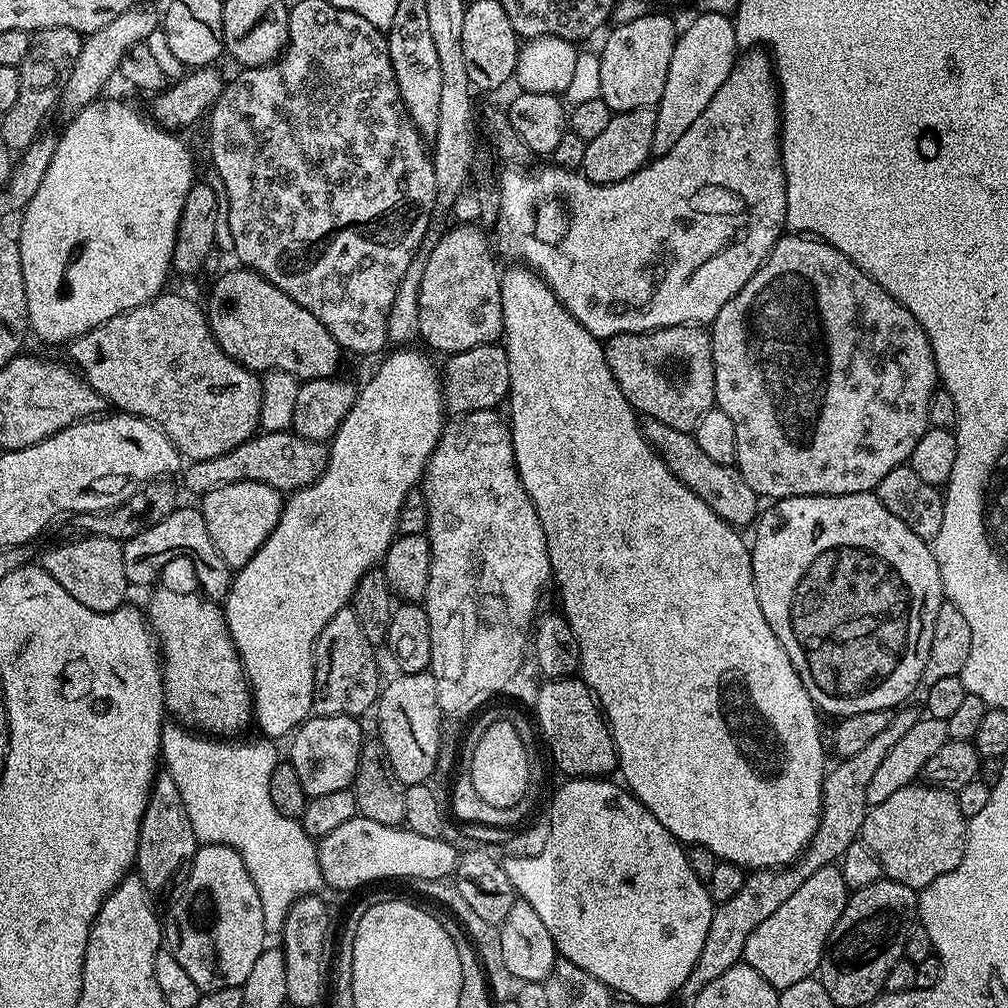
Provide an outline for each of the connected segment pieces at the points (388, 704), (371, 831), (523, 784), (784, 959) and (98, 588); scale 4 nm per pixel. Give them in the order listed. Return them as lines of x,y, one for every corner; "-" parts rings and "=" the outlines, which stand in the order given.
431,671
405,672
383,685
374,713
380,719
378,739
394,766
394,774
405,786
422,784
436,771
440,749
442,713
436,697
436,683
=
358,814
330,830
330,834
319,837
316,853
325,885
348,892
371,880
392,880
395,876
409,876
412,882
451,877
456,870
458,851
446,841
422,838
422,834
414,834
407,826
382,826
=
499,720
489,726
482,734
482,738
471,745
470,750
472,750
472,761
466,768
466,775
470,778
474,790
478,790
478,798
490,802
490,806
506,807
514,806
514,802
522,802
522,798
529,795
528,783
534,779
534,773
528,764
526,747
523,745
522,739
518,738
518,731
510,722
=
829,866
822,870
814,870
750,938
746,938
746,946
742,957
766,982
770,982
778,990
794,986
794,982
815,977
824,957
824,947
828,944
830,934
842,918
842,910
848,904
850,889
843,880
841,869
=
91,534
79,538
81,540
68,540
65,544
56,544
46,549
38,563
50,575
58,578
58,583
73,598
78,598
82,606
95,612
112,612
125,603
124,595
130,591
126,570
122,566
121,541

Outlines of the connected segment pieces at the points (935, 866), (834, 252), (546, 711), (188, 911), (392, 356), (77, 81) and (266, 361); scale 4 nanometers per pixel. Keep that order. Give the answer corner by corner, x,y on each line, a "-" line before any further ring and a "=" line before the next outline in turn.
913,782
890,794
886,802
871,805
860,834
865,846
874,850
887,879
919,890
962,862
968,820
958,806
955,792
933,788
927,782
=
807,234
781,235
780,241
772,247
772,253
764,260
763,266
756,271
754,278
750,278
750,282
746,282
746,286
742,286
742,290
738,290
738,294
734,294
734,298
730,302
726,302
726,306
722,306
722,310
718,310
715,320
710,325
710,335
712,338
712,361
714,362
715,407
720,408
722,414
727,414
730,417
730,422
734,422
734,439
738,441
738,454
734,466
740,471
742,478
746,478
746,486
750,486
750,490
754,490
757,497
765,498
764,496
769,496
769,501
775,502
785,500
791,496
845,496
846,494
858,494
859,492
872,492
878,486
878,482
882,482
882,478
886,478
886,474
890,474
890,470
911,461
914,446
918,446
918,438
922,438
922,434
927,432
930,427
928,411
930,410
932,396
938,387
938,377
936,375
936,363
934,362
934,350
926,338
926,330
922,330
922,326
916,321
914,314
910,314
910,310
906,310
906,306
902,306
902,302
898,302
893,298
884,287
878,282
874,282
874,278
866,275
858,265
850,262
850,258
846,258
846,254
842,254
837,248
824,243
822,240
815,239
=
579,678
567,680
548,680
540,688
536,696
535,723
539,735
546,748
552,751
552,760
568,778
608,778
617,771
616,743
612,740
612,732
608,729
608,721
600,710
596,697
593,696
587,684
=
200,844
192,863
188,865
188,880
175,893
172,902
168,908
168,920
166,916
162,928
162,936
174,958
178,958
180,965
186,969
186,974
190,974
194,986
198,986
201,993
243,986
254,962
258,962
258,954
262,954
266,947
262,898
258,898
258,890
254,887
254,882
250,882
246,862
242,862
239,854
228,846
=
400,346
395,350
389,351
383,357
384,361
380,364
380,369
365,382
356,393
356,401
346,414
346,418
338,426
338,430
332,436
328,444
328,465
326,470
320,475
313,484
298,491
291,493
285,499
284,509
278,518
278,526
262,542
258,554
246,562
232,577
232,589
228,592
228,597
222,601
224,617
228,623
228,629
232,635
232,641
236,647
236,653
240,656
240,661
244,667
244,676
248,679
248,687
252,690
252,710
254,713
255,727
260,727
265,737
284,736
296,731
309,716
313,715
312,703
314,702
314,666
316,665
316,643
318,634
330,622
338,610
349,607
354,590
360,585
360,579
366,573
373,571
383,561
384,555
388,553
388,548
398,535
398,518
402,510
402,502
406,502
406,494
410,494
421,483
424,475
424,468
428,464
428,459
432,451
438,446
440,436
446,427
446,405
444,403
444,390
442,387
442,372
431,360
433,357
427,351
419,352
416,346
=
134,6
126,10
126,14
118,14
114,22
102,26
102,30
94,30
87,33
82,50
74,62
72,71
66,77
58,101
59,111
65,112
65,117
71,118
82,111
87,104
92,103
101,95
100,92
108,84
108,79
115,77
120,71
120,63
126,52
132,46
147,41
150,34
154,34
162,24
162,16
159,11
152,8
140,8
=
235,267
213,282
206,303
208,325
225,354
257,374
291,372
301,382
336,376
342,349
330,330
266,278
250,268

